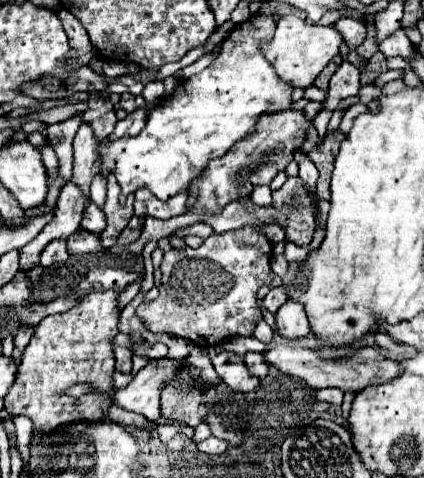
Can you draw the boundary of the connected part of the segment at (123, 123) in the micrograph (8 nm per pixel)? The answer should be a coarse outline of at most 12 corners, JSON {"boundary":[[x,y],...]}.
{"boundary":[[145,107],[115,125],[111,141],[137,135],[145,127]]}

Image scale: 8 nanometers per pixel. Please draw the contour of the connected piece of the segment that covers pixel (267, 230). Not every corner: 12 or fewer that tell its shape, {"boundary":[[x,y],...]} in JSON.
{"boundary":[[277,224],[265,225],[265,233],[273,244],[285,239],[284,229]]}

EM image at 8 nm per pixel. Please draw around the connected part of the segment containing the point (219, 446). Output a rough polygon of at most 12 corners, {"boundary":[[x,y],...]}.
{"boundary":[[209,437],[197,443],[203,453],[219,455],[227,449],[227,443]]}

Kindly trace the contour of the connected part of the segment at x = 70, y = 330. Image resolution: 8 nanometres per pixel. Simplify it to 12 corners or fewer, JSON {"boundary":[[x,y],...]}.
{"boundary":[[117,291],[45,317],[5,397],[53,431],[101,421],[111,391]]}

